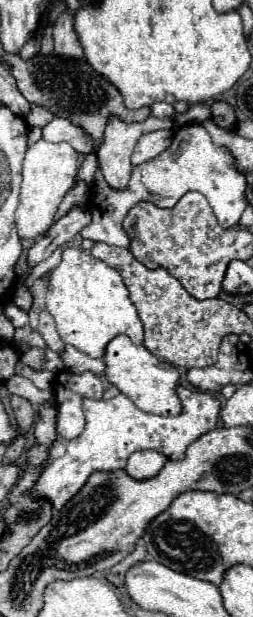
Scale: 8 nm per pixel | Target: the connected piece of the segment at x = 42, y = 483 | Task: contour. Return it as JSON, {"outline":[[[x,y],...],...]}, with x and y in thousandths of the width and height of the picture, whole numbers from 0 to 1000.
{"outline":[[[704,626],[704,642],[719,648],[711,674],[577,671],[538,661],[490,639],[466,639],[443,648],[332,648],[332,700],[269,716],[261,736],[245,742],[221,742],[190,759],[166,762],[158,775],[111,794],[111,801],[134,807],[182,807],[190,814],[206,814],[213,827],[237,827],[332,788],[372,762],[443,765],[498,759],[506,739],[538,729],[625,729],[672,746],[719,746],[743,720],[854,694],[870,652],[822,635],[743,632],[727,626]]]}

